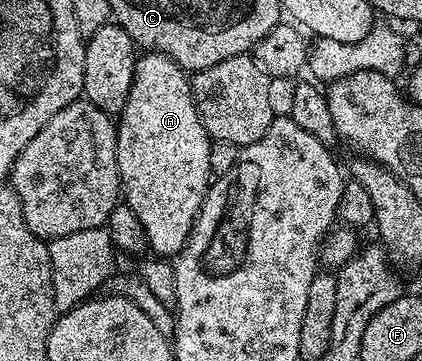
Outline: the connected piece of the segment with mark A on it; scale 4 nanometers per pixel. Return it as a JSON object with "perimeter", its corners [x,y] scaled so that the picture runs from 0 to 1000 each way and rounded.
{"perimeter":[[[348,144],[320,175],[320,219],[306,244],[306,277],[277,319],[277,465],[296,568],[325,587],[344,632],[355,701],[367,709],[419,709],[443,673],[462,601],[505,501],[495,427],[502,385],[476,343],[476,321],[453,263],[453,216],[400,155]]]}

